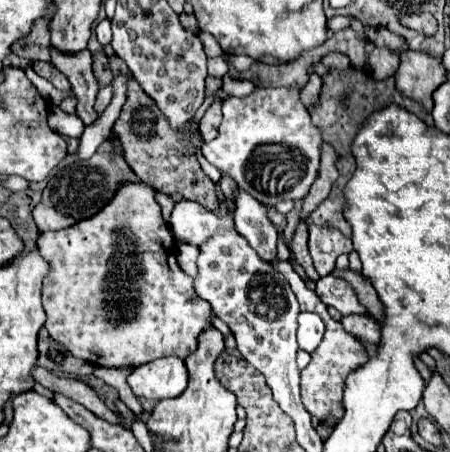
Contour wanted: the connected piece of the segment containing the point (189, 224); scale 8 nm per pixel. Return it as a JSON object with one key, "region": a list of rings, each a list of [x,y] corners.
{"region":[[[224,198],[223,202],[228,207],[228,213],[225,216],[215,216],[213,212],[209,212],[207,208],[203,208],[197,202],[191,200],[179,200],[175,202],[173,214],[171,214],[171,226],[173,226],[173,234],[181,240],[185,240],[187,244],[193,246],[201,246],[207,238],[211,238],[211,234],[215,234],[215,230],[221,228],[233,228],[233,218],[230,215],[235,204],[228,198]]]}

